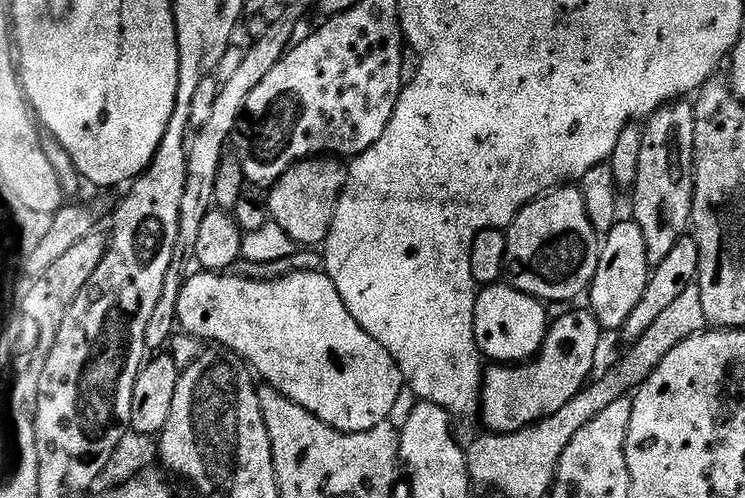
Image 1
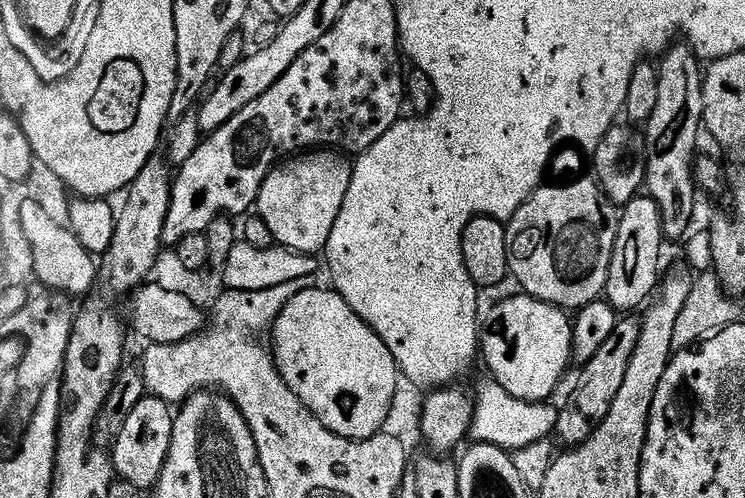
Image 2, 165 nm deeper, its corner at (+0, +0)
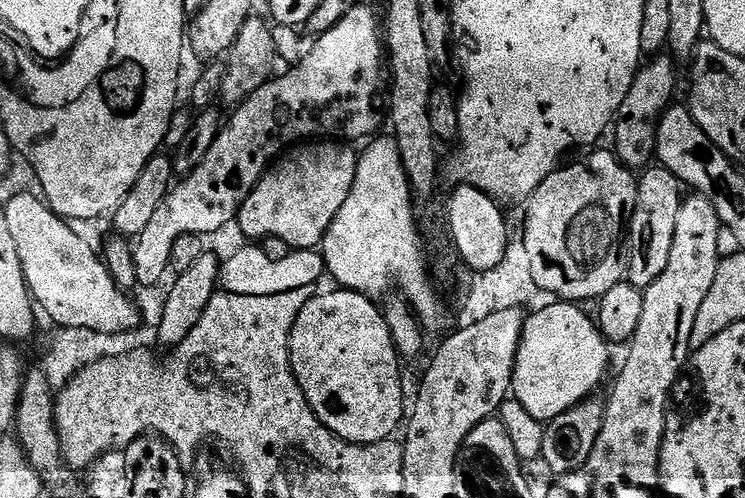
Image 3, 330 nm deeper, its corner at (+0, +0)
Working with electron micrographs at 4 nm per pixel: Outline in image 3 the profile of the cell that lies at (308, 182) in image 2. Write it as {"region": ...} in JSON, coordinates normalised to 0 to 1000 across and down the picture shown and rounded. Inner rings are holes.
{"region":[[[413,285],[404,297],[408,297],[404,305],[388,303],[380,317],[372,319],[350,353],[344,380],[333,392],[330,406],[322,416],[319,452],[322,450],[323,462],[338,480],[334,484],[349,486],[366,474],[379,478],[379,486],[384,486],[392,502],[415,502],[413,498],[421,496],[423,490],[424,496],[434,492],[443,446],[448,446],[454,422],[459,422],[459,406],[464,406],[470,373],[475,373],[481,313],[477,303],[472,307],[467,299],[471,295],[458,293],[451,285]]]}

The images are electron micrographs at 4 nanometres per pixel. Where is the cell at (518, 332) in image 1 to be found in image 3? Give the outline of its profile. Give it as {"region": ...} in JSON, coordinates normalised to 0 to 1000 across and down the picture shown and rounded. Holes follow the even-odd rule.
{"region":[[[741,606],[732,618],[725,618],[719,629],[710,633],[703,647],[703,661],[698,679],[698,693],[690,727],[690,751],[687,753],[686,793],[701,815],[706,815],[718,843],[734,847],[749,839],[760,823],[788,803],[795,787],[811,763],[816,747],[816,705],[819,693],[805,669],[801,645],[795,643],[783,627],[783,616],[768,606]]]}

